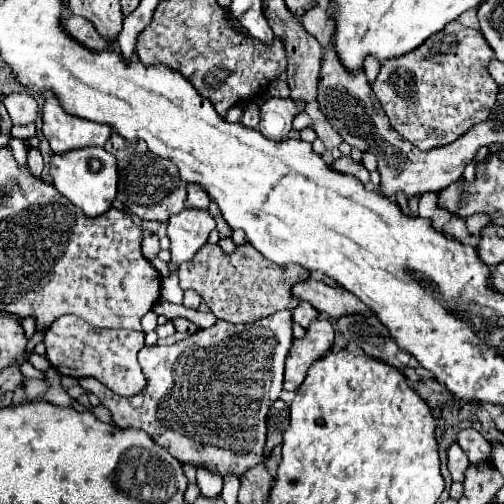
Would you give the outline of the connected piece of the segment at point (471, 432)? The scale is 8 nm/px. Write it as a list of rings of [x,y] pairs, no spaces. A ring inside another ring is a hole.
[[[464,429],[464,431],[460,431],[456,435],[456,443],[468,455],[470,463],[474,463],[474,461],[490,461],[490,457],[492,457],[490,443],[476,429]]]

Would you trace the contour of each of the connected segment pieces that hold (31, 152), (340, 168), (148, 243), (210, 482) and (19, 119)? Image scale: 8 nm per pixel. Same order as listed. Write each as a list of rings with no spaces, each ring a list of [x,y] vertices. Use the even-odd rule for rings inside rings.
[[[30,147],[30,149],[28,149],[28,167],[30,167],[32,173],[36,173],[36,175],[42,173],[42,155],[40,155],[38,147]]]
[[[342,155],[340,159],[336,159],[332,165],[330,165],[334,171],[338,173],[344,173],[344,175],[354,175],[358,181],[362,181],[364,185],[370,181],[370,173],[366,171],[366,167],[358,161],[354,161],[352,157],[348,155]]]
[[[146,235],[146,237],[144,237],[144,241],[142,241],[142,253],[144,253],[146,259],[158,255],[158,251],[160,250],[160,245],[158,245],[158,235]]]
[[[198,471],[198,485],[200,485],[200,493],[204,493],[204,497],[216,497],[222,491],[222,479],[212,473],[212,471]]]
[[[18,93],[18,95],[8,95],[4,99],[4,105],[12,117],[14,125],[26,125],[34,123],[38,115],[38,105],[30,93]]]

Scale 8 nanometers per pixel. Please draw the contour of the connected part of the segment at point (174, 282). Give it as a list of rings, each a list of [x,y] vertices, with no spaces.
[[[174,269],[170,277],[162,279],[161,298],[175,304],[182,304],[183,290],[179,286],[178,271]]]

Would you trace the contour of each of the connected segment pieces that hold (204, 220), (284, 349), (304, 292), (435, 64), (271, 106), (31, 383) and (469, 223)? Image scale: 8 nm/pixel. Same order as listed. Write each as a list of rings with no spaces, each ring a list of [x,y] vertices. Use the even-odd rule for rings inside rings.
[[[182,209],[178,215],[168,219],[168,237],[172,263],[180,265],[190,261],[196,251],[208,241],[210,231],[216,227],[212,215],[206,209]]]
[[[278,311],[256,325],[234,325],[218,321],[208,329],[198,329],[194,335],[174,345],[146,345],[140,351],[140,365],[148,379],[148,389],[140,397],[116,397],[106,391],[92,377],[80,379],[80,387],[98,395],[102,405],[110,411],[116,427],[144,429],[158,445],[168,449],[180,463],[192,463],[194,467],[208,467],[222,477],[228,473],[244,473],[256,463],[264,461],[266,443],[266,413],[278,399],[284,383],[284,359],[292,345],[292,311]]]
[[[314,279],[298,283],[292,289],[292,295],[298,301],[308,301],[318,313],[328,315],[330,319],[340,319],[344,315],[370,317],[370,313],[372,313],[370,307],[360,303],[346,289],[342,289],[342,287],[328,287],[322,281],[314,281]]]
[[[452,21],[414,51],[382,61],[372,91],[390,127],[418,149],[430,151],[456,141],[470,127],[488,119],[498,95],[496,81],[486,73],[492,57],[490,45],[476,29]]]
[[[270,97],[260,109],[258,131],[272,141],[282,141],[292,129],[292,121],[298,113],[304,111],[304,101],[294,101],[292,97],[276,99]]]
[[[24,379],[22,387],[24,387],[24,391],[26,391],[26,399],[28,399],[28,401],[34,401],[36,397],[40,397],[40,395],[48,389],[46,381],[42,381],[42,379]]]
[[[472,215],[472,217],[466,219],[466,227],[468,227],[468,231],[470,231],[472,235],[480,235],[480,231],[482,231],[486,225],[490,225],[490,221],[488,221],[488,217],[484,217],[484,215]]]

